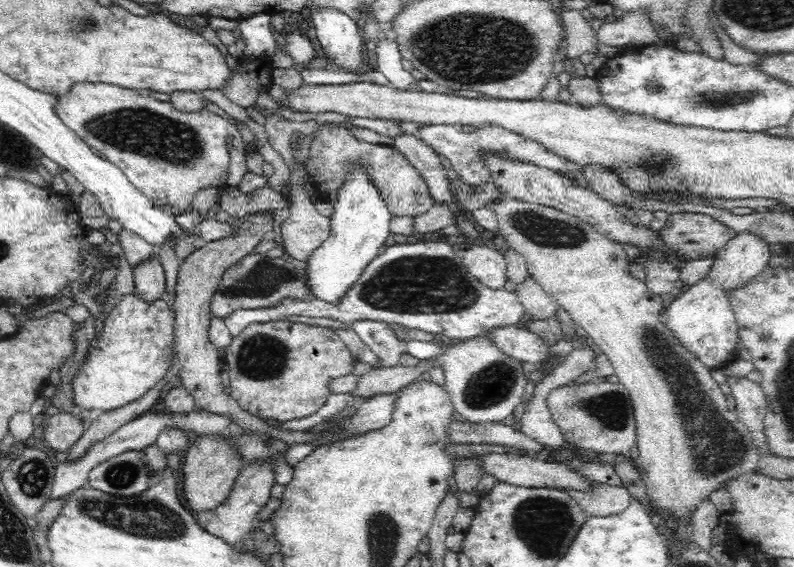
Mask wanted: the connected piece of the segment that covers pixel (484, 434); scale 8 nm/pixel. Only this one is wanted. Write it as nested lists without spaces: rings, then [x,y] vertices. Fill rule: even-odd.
[[[452,421],[445,428],[447,442],[452,444],[486,443],[510,446],[520,450],[539,451],[544,446],[526,438],[520,430],[501,422],[481,424]]]

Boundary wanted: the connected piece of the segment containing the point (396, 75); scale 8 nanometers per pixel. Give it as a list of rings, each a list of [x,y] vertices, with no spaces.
[[[391,35],[382,36],[377,42],[377,68],[380,74],[388,80],[388,86],[394,90],[418,90],[418,82],[404,69],[401,64],[401,54]]]

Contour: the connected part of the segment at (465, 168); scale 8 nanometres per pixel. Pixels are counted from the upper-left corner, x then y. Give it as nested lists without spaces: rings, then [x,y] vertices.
[[[494,123],[468,125],[464,129],[451,124],[426,124],[419,128],[417,135],[432,146],[436,153],[447,158],[454,172],[457,173],[457,178],[460,178],[466,186],[471,186],[472,189],[492,181],[490,170],[486,168],[486,156],[497,156],[509,162],[531,164],[531,166],[545,168],[545,170],[553,170],[558,176],[569,178],[576,188],[591,190],[588,179],[582,174],[582,168],[578,167],[574,161],[554,153],[552,149],[544,147],[544,144],[532,137],[524,137],[512,129],[506,129]]]

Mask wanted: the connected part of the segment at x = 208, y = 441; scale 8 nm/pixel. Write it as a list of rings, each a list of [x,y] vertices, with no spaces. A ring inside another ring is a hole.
[[[212,434],[199,436],[193,445],[188,446],[180,470],[178,495],[183,506],[192,513],[214,510],[220,506],[230,494],[244,465],[225,438]]]

